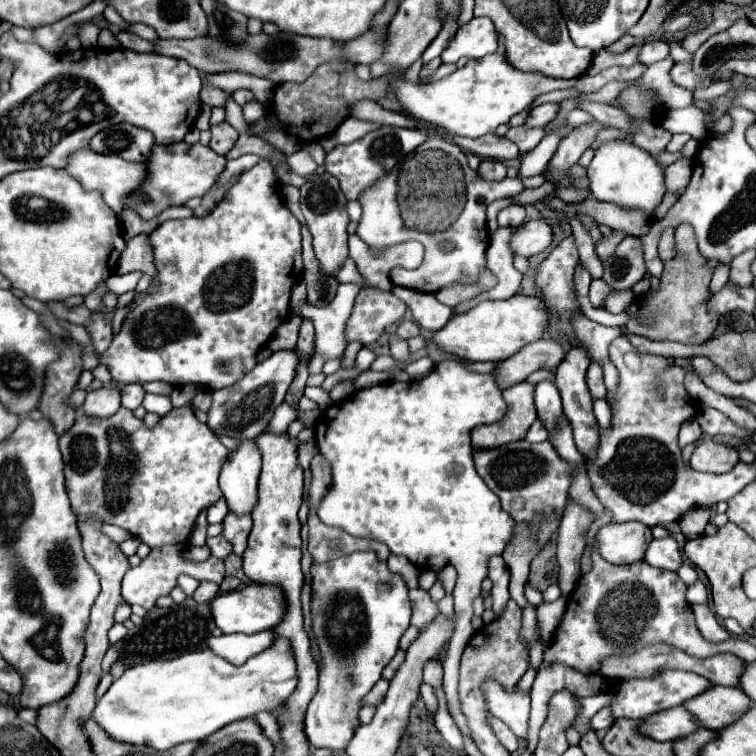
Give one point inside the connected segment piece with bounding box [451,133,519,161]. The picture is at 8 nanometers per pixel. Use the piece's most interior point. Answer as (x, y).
(493, 147)

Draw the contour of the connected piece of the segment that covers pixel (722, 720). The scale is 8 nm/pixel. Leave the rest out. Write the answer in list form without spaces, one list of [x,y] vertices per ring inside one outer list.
[[[715,685],[709,691],[697,695],[683,703],[687,711],[707,729],[719,731],[737,721],[747,709],[753,707],[753,701],[743,693],[741,687],[721,687]]]

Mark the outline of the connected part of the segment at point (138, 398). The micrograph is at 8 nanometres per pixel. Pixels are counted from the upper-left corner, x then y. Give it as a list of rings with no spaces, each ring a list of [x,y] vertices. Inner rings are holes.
[[[121,385],[121,405],[125,409],[135,409],[141,405],[145,397],[145,389],[141,385]]]

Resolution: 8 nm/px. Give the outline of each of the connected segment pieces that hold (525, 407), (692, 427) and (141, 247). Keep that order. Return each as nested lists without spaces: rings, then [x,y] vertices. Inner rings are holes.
[[[517,383],[503,389],[503,399],[507,403],[507,413],[501,421],[491,425],[481,425],[473,429],[473,449],[503,447],[513,441],[521,441],[527,435],[529,425],[537,419],[533,403],[533,385]]]
[[[695,419],[685,421],[685,423],[683,423],[683,427],[681,427],[681,433],[679,433],[679,447],[683,449],[685,445],[695,443],[701,435],[703,435],[703,431],[699,429],[699,423],[697,423]]]
[[[135,235],[133,239],[129,239],[125,251],[121,253],[115,265],[117,275],[125,275],[131,271],[141,271],[143,274],[151,275],[152,278],[155,277],[153,251],[151,251],[147,235]]]

